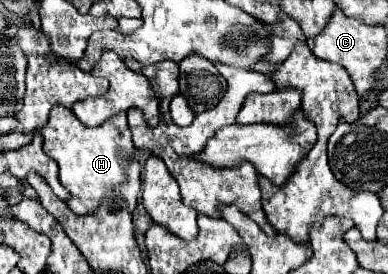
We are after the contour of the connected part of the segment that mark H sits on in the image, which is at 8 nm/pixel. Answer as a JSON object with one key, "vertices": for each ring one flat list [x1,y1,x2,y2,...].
{"vertices":[[53,107,49,115,49,123,41,129,43,133,43,151,57,161,59,179,65,189,69,189,71,197,67,205,77,213,85,215,99,207,107,189,115,189,125,181,125,165,135,153,135,145,131,141,131,129,127,125,127,115,115,115,115,119,105,121,97,127,85,127,71,111,65,107]]}

